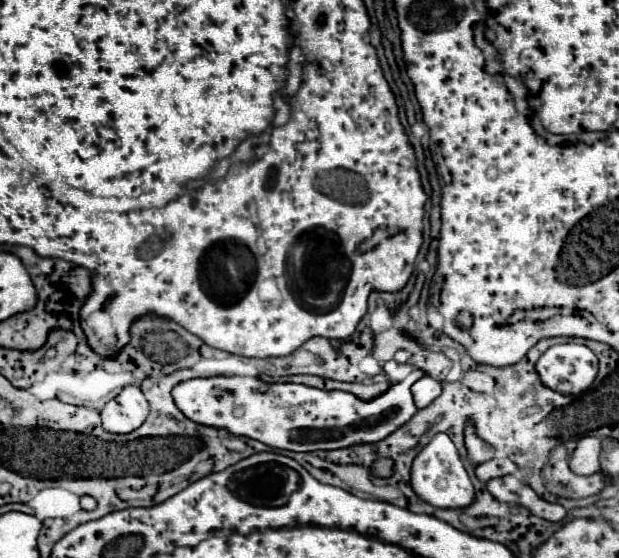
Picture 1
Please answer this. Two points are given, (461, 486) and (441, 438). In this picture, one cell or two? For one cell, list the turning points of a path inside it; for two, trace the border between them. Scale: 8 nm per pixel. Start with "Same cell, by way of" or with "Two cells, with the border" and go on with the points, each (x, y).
Same cell, by way of (463, 480)

